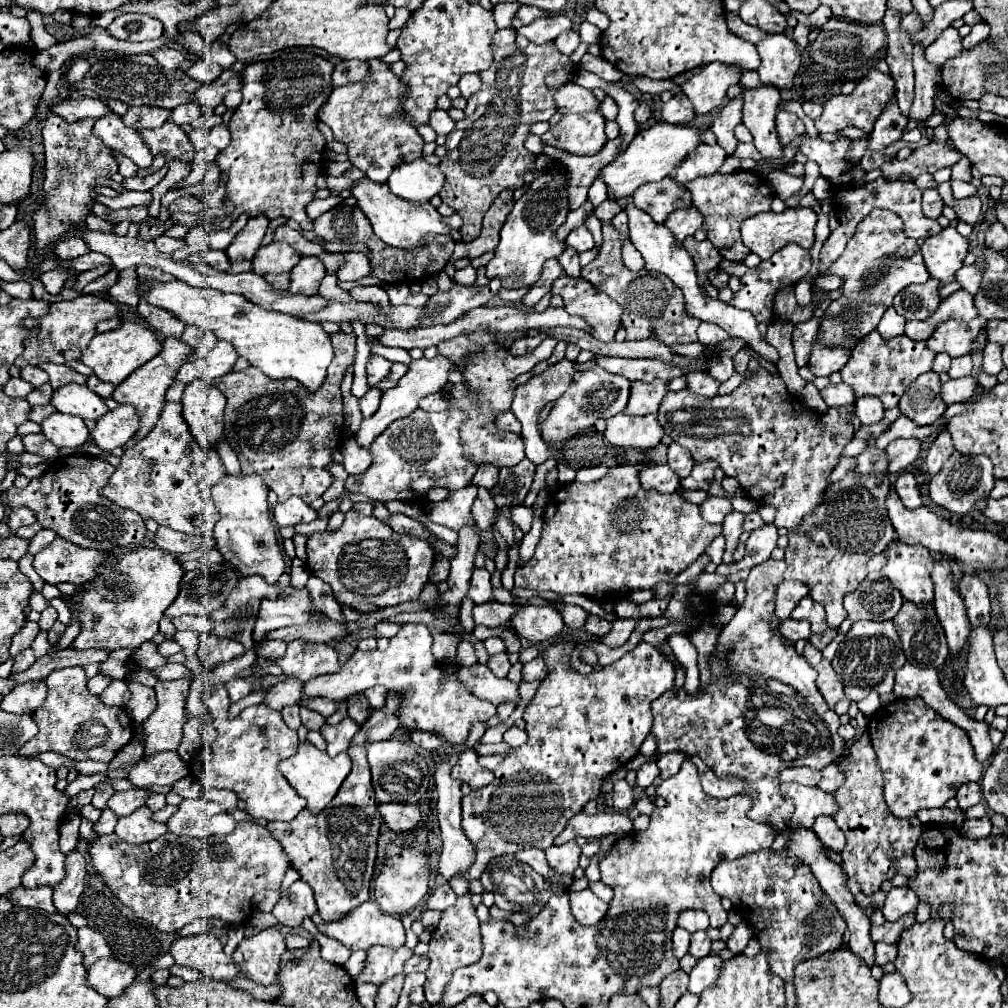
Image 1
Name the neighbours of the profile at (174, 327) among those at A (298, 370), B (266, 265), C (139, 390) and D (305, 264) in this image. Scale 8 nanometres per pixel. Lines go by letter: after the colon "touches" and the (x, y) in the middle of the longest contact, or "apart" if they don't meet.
A: touches (163, 308)
B: apart
C: touches (173, 336)
D: apart

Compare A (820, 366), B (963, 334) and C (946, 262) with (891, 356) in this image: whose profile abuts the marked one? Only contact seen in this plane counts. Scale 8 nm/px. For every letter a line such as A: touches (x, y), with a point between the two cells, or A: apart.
A: touches (845, 363)
B: touches (929, 347)
C: apart

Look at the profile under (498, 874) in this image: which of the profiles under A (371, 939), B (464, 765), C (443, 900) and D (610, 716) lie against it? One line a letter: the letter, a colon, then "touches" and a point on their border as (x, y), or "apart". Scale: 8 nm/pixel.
A: apart
B: apart
C: apart
D: touches (494, 858)

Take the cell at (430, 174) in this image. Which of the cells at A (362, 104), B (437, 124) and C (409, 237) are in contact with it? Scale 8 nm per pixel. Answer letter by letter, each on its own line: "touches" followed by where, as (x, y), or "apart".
A: touches (399, 165)
B: apart
C: touches (403, 198)

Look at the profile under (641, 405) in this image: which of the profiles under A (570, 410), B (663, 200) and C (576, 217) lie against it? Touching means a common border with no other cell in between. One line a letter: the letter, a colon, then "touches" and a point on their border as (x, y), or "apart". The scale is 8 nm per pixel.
A: touches (628, 396)
B: apart
C: apart

